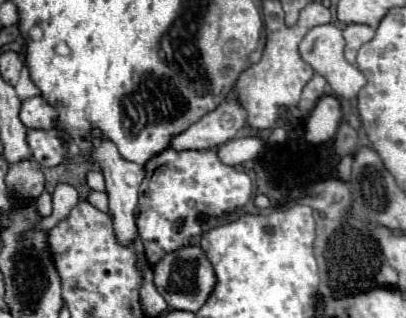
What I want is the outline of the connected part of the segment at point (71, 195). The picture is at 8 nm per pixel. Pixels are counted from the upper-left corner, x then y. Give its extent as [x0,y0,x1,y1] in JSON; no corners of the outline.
[35,183,79,231]

